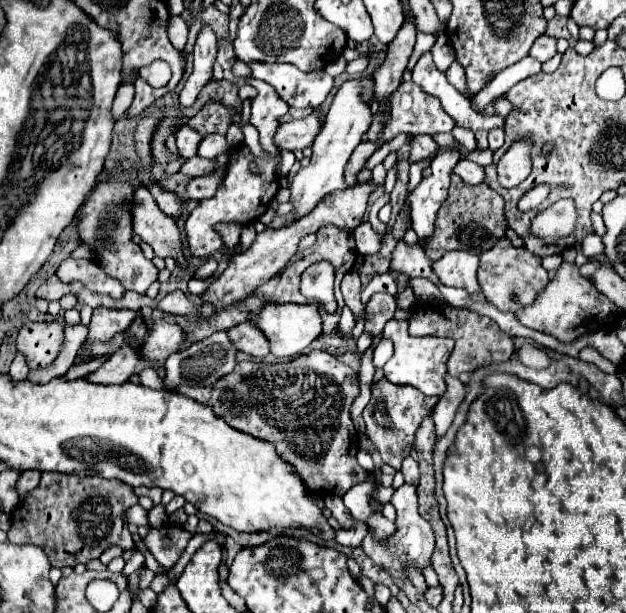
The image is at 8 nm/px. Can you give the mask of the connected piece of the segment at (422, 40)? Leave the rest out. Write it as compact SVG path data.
M417 31L417 43L415 43L415 51L411 53L411 59L409 59L409 65L407 65L407 71L411 71L415 67L415 63L419 61L419 57L423 53L427 53L435 43L435 37L433 35L427 35L427 33L421 33Z

